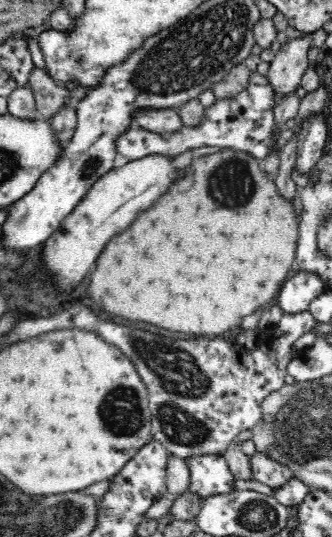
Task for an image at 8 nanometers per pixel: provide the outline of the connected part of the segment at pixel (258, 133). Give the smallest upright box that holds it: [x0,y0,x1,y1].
[116,72,284,162]

